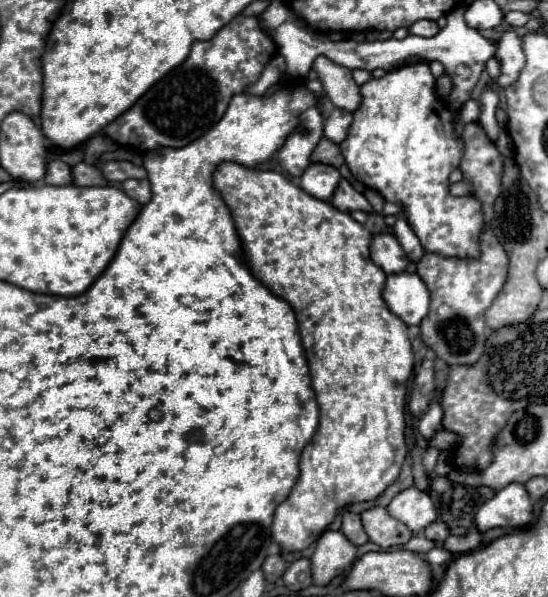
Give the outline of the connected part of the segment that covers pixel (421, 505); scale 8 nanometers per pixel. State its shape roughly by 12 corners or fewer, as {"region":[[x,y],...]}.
{"region":[[401,491],[387,507],[413,533],[437,519],[427,491]]}

